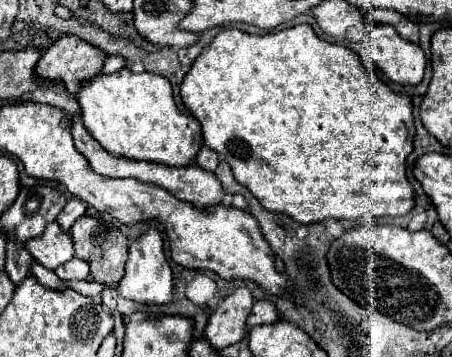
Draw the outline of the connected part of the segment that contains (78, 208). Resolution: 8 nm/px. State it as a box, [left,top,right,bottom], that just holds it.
[56,200,86,230]

